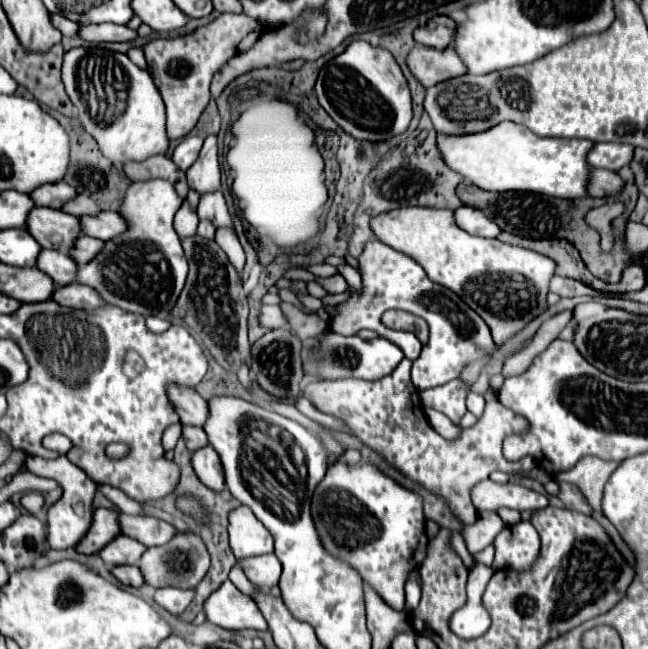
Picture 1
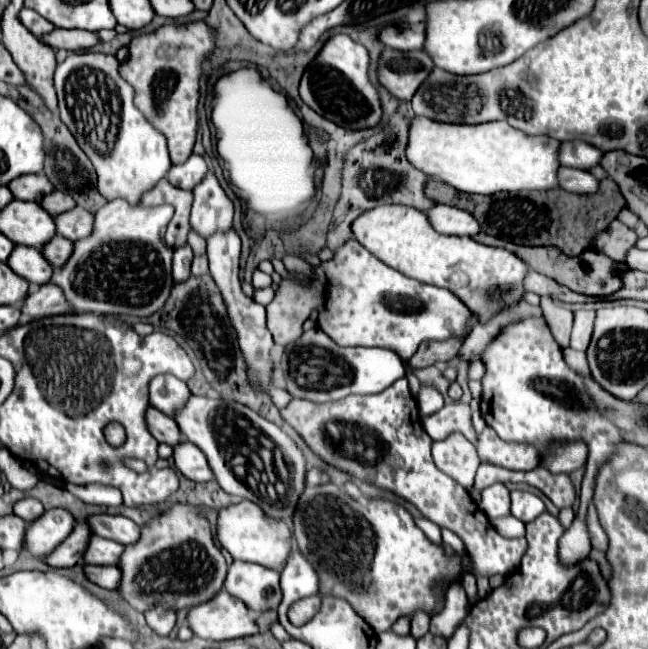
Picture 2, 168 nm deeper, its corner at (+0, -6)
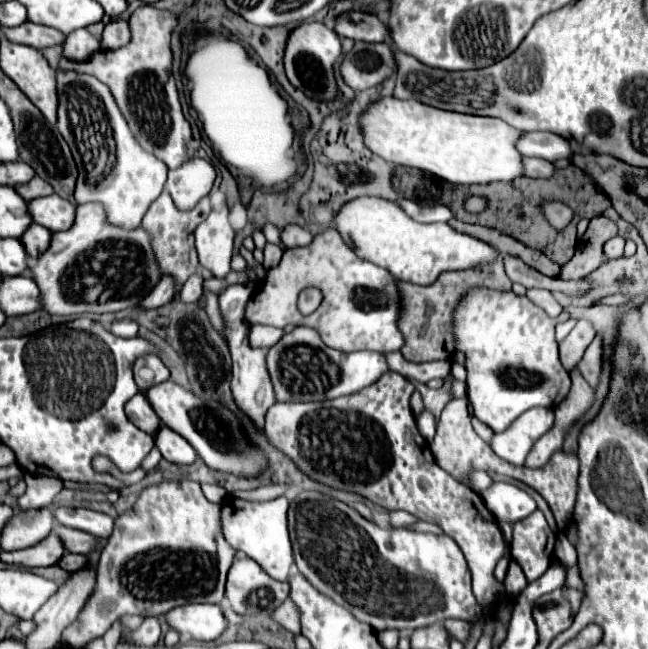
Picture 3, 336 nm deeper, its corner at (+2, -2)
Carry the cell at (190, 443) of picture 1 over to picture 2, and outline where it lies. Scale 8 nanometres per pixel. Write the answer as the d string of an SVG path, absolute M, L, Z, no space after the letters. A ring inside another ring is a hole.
M150 407L148 413L146 413L146 421L150 421L150 423L148 423L150 433L156 435L156 439L158 439L160 443L168 443L168 445L172 445L172 447L176 447L176 445L182 443L182 435L180 435L178 423L176 423L172 417L168 417L168 415L160 413L158 409L152 409L152 407Z

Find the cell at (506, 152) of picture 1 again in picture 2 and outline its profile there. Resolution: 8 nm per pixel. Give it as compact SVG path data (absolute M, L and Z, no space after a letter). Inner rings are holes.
M416 117L406 149L408 161L426 175L464 193L494 195L500 191L550 191L558 189L560 141L530 137L506 121L480 125L450 125Z

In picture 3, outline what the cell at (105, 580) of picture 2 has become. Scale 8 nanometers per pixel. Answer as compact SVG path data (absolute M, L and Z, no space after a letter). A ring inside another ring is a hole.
M66 553L66 555L62 555L62 559L60 559L56 565L60 565L60 567L66 569L66 571L78 571L78 569L82 569L86 563L88 563L88 557L86 557L86 555Z

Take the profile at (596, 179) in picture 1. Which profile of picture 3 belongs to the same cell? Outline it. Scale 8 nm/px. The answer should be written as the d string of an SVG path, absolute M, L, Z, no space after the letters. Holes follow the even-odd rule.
M524 157L522 165L524 165L524 175L526 177L550 177L554 173L554 165L546 159Z

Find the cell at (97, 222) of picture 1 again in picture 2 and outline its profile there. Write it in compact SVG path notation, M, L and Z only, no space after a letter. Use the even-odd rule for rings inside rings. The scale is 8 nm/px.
M74 207L72 211L66 211L64 215L54 217L56 221L56 231L58 235L66 239L84 239L92 235L94 227L94 215L90 211L84 211L82 207Z

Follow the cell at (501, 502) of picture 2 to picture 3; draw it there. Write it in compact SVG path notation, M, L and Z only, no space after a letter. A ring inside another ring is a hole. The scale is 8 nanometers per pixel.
M470 471L468 473L468 479L470 479L470 485L472 485L472 489L474 491L484 491L486 487L490 487L490 483L492 483L492 479L488 477L488 473L482 473L482 471Z

